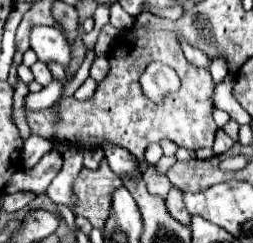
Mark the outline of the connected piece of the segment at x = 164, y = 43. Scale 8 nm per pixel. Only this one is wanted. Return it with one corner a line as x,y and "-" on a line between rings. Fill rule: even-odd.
132,27
118,37
114,47
116,49
112,49
108,57
110,71
106,79
98,83
94,97
88,101
76,101
74,97
62,99
58,123
54,123
52,109
26,111
32,133
46,139
64,139
80,149
100,147
102,143
116,143
128,149
134,157
138,157
138,161
142,163
142,171
146,169
144,149
152,141
160,141
166,137
186,149
212,147
218,129
212,117
214,83
206,67
196,67
190,61
186,61
176,41
176,35
166,29
156,31
152,27
-
150,61
170,65
180,77
180,89
164,97
160,105
152,103
140,87
140,75
150,65

